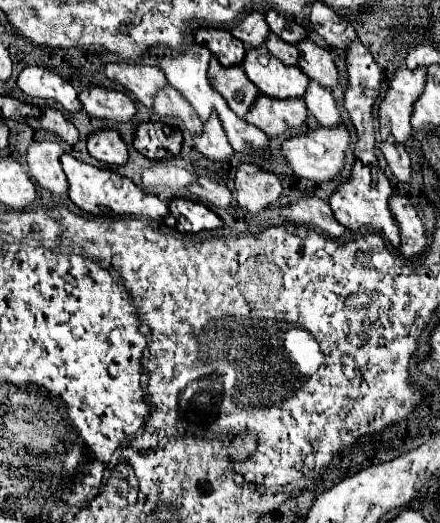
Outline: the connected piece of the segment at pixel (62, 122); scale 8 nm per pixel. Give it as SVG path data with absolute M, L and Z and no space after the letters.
M46 107L40 117L26 117L26 123L32 129L48 129L48 131L60 135L60 139L64 139L68 145L78 143L78 129L58 109Z

